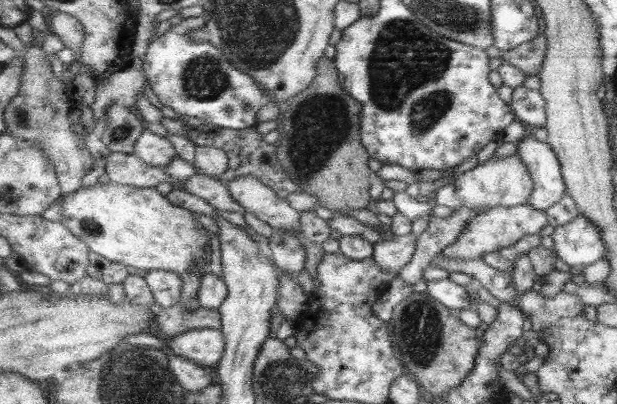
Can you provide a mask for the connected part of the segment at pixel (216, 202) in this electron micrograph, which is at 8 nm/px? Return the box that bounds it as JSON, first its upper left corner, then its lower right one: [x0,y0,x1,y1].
[185,174,248,215]

